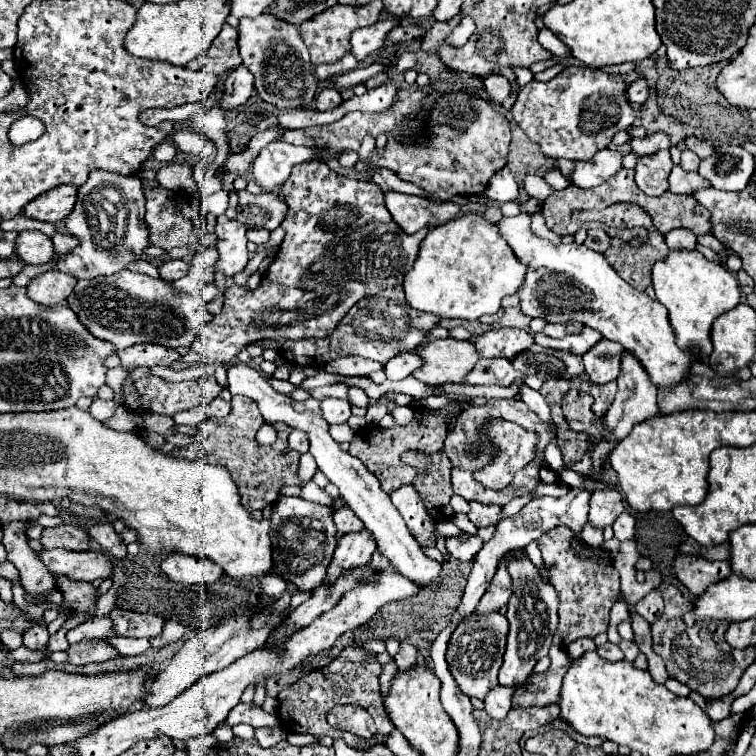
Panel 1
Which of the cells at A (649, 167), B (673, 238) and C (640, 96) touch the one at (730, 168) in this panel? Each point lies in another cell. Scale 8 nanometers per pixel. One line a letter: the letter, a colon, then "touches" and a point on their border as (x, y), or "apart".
A: apart
B: apart
C: apart

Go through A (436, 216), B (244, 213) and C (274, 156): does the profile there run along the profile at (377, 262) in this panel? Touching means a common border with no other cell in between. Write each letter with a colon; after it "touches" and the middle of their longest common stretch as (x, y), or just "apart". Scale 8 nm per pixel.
A: touches (396, 222)
B: touches (287, 206)
C: touches (293, 167)

